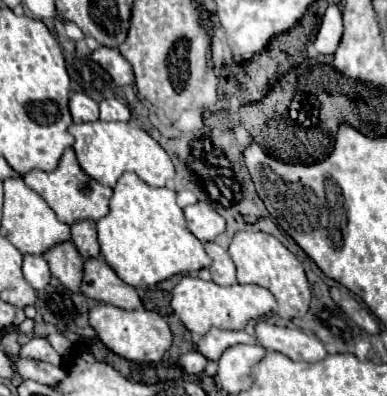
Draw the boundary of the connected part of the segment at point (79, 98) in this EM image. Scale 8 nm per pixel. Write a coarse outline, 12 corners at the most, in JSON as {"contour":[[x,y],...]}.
{"contour":[[84,93],[70,97],[74,123],[98,119],[98,103]]}

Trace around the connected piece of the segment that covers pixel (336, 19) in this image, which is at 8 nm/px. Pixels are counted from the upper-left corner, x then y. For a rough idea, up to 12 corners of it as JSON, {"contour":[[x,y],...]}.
{"contour":[[342,5],[328,7],[314,49],[322,55],[340,45]]}

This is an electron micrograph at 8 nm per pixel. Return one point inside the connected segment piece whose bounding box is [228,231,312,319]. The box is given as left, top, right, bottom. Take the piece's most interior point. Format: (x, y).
(261, 259)

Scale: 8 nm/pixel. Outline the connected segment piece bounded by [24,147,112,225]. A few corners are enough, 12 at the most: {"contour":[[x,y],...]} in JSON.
{"contour":[[74,149],[60,165],[30,171],[24,183],[62,223],[100,221],[112,189],[78,165]]}

